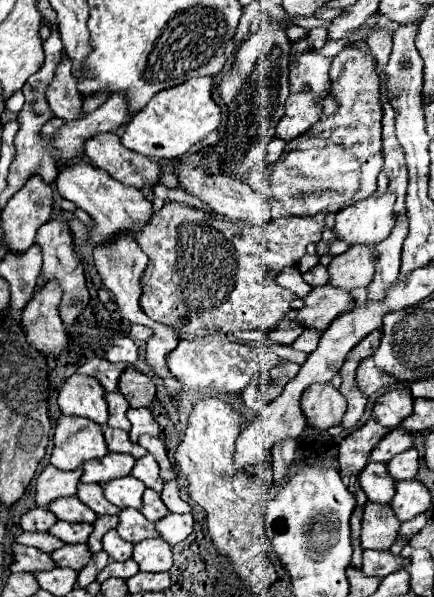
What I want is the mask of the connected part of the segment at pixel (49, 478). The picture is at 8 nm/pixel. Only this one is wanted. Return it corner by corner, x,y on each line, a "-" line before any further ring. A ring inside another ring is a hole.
48,464
36,482
36,504
44,508
56,498
76,496
76,486
80,482
80,476
82,476
82,468
62,472
52,464

